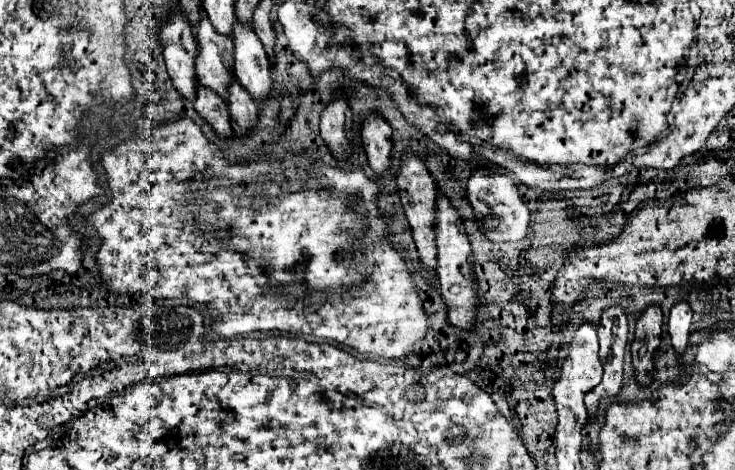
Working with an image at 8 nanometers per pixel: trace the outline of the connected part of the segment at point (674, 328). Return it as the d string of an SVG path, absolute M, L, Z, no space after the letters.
M679 302L671 308L671 316L669 316L669 336L671 336L671 344L677 352L677 356L681 358L683 352L689 346L689 334L691 334L691 308L687 302Z

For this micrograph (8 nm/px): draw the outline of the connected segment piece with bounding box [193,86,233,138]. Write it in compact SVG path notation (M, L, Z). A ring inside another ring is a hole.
M199 86L197 88L197 100L193 102L193 108L215 130L215 134L219 138L233 138L229 110L227 110L225 102L219 96L215 96L215 92Z

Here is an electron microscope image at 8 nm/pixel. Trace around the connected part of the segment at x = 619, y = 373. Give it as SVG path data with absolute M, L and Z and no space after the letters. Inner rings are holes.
M607 308L601 316L599 328L599 356L603 362L603 380L591 394L585 396L585 404L589 410L589 422L595 420L601 400L619 394L621 382L623 382L623 356L625 356L625 344L627 344L627 316L621 308Z

